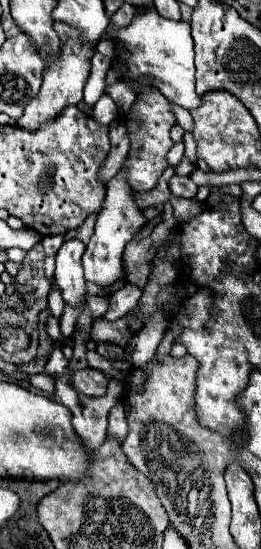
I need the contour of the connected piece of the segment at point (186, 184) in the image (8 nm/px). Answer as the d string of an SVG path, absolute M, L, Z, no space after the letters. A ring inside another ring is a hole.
M172 176L172 180L170 180L170 192L174 196L180 196L180 198L194 198L196 192L198 192L198 186L190 178Z

